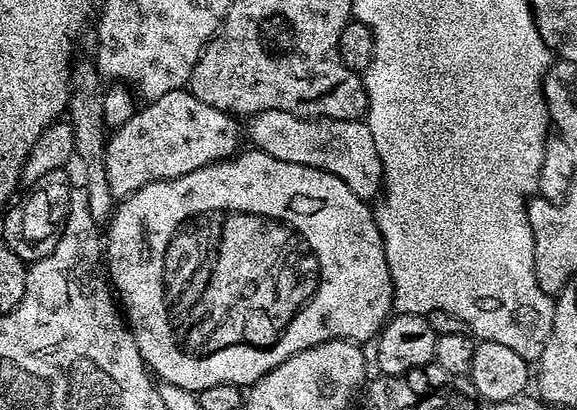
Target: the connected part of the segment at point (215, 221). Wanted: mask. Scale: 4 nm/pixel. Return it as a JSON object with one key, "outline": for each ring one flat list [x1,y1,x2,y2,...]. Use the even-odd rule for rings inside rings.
{"outline":[[258,149,240,150,228,159,208,163,176,179,153,181,126,199,118,200,105,227,105,271,144,363,162,382,181,385,196,393,209,389,209,385,256,383,262,375,281,365,281,361,293,357,293,353,301,353,301,349,321,345,330,339,374,340,393,311,391,274,383,248,383,235,377,229,372,208,359,199,341,177,333,177,333,173,309,165,274,159]]}

